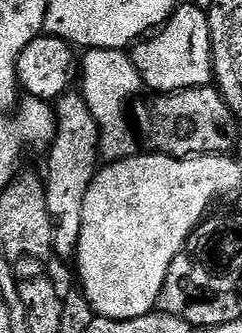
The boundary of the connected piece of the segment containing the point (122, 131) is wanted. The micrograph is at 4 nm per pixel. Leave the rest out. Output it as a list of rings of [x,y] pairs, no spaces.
[[[114,48],[88,49],[83,52],[78,69],[80,73],[82,71],[80,92],[98,125],[98,151],[101,160],[111,163],[133,156],[137,152],[135,134],[133,128],[128,127],[130,121],[125,106],[144,86],[129,54],[125,50]]]

